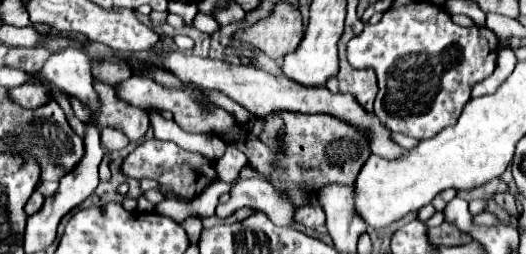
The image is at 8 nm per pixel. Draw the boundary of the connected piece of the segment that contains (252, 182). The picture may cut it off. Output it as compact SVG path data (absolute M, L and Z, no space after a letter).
M263 177L239 181L231 189L231 199L225 205L217 205L217 215L229 217L229 213L233 213L239 207L251 207L263 211L275 225L281 227L293 227L297 223L293 219L295 205L291 203L291 197L287 193L277 191L275 185L265 181Z

